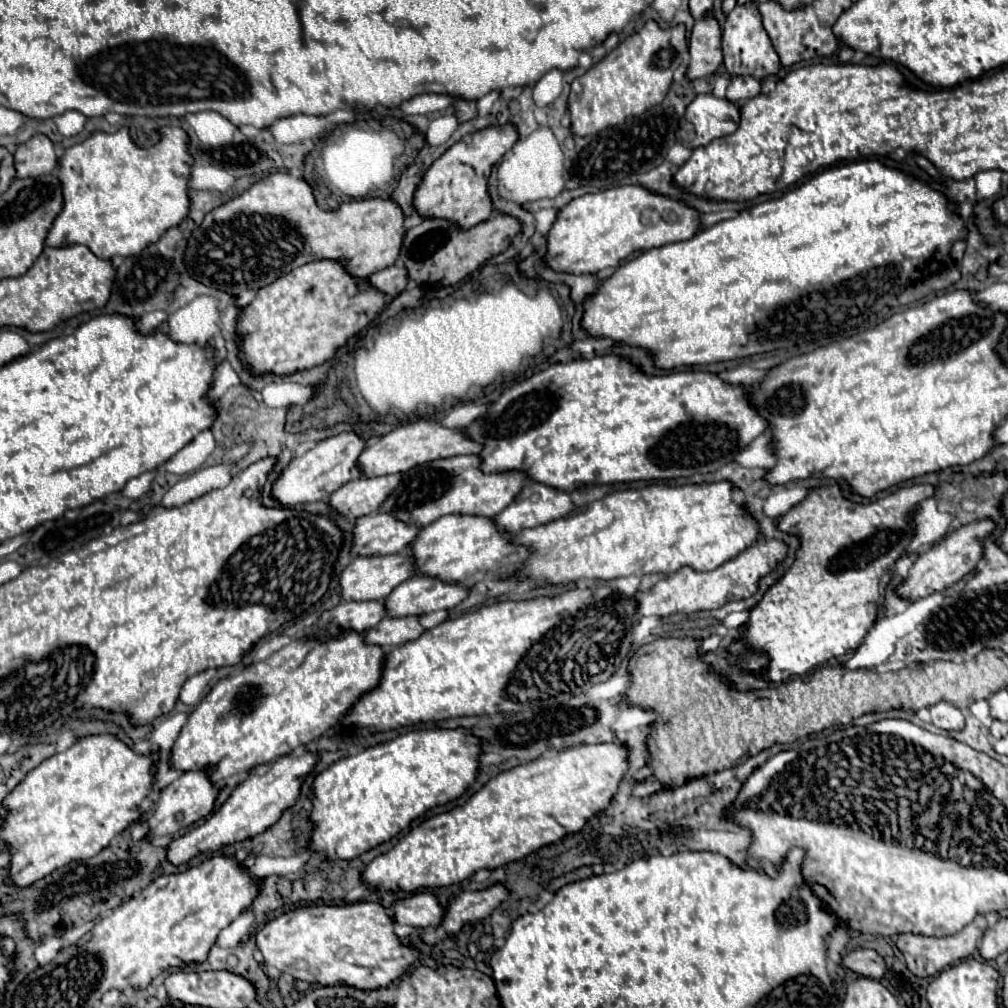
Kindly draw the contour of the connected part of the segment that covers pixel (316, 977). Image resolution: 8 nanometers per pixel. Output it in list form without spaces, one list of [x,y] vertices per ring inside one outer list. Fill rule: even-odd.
[[[354,903],[354,905],[316,905],[300,907],[290,913],[272,919],[256,933],[258,949],[262,951],[266,965],[290,973],[296,979],[320,985],[350,985],[356,989],[380,989],[398,979],[406,969],[420,959],[420,951],[412,945],[404,945],[394,933],[394,919],[378,903]]]

